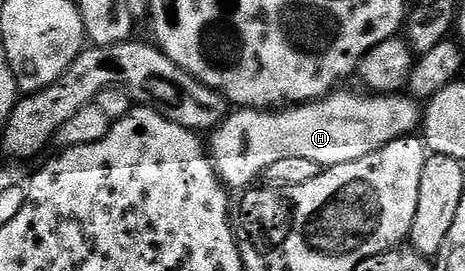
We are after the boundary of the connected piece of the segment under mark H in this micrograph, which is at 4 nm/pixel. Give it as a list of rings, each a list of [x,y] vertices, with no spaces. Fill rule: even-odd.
[[[336,89],[331,93],[324,96],[322,99],[313,99],[310,103],[301,103],[294,107],[285,107],[283,109],[277,109],[274,111],[254,111],[251,109],[236,109],[229,114],[228,118],[211,132],[210,138],[206,143],[206,150],[211,158],[214,169],[216,170],[216,176],[220,178],[221,183],[225,188],[233,189],[232,187],[244,187],[248,189],[253,186],[252,183],[255,179],[259,180],[266,169],[270,169],[270,165],[274,165],[278,161],[283,161],[290,157],[302,157],[305,161],[314,161],[321,169],[326,167],[333,167],[334,165],[346,165],[346,161],[358,161],[358,157],[366,157],[370,153],[374,153],[378,149],[382,149],[382,145],[386,145],[390,141],[395,139],[403,139],[411,136],[412,131],[421,126],[422,123],[422,107],[417,100],[409,97],[404,93],[397,93],[394,95],[377,95],[375,93],[360,93],[364,95],[355,95],[352,91],[340,91],[344,89]]]

